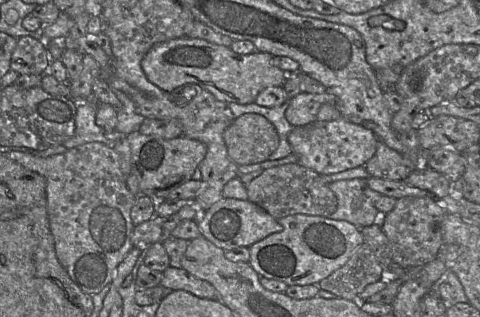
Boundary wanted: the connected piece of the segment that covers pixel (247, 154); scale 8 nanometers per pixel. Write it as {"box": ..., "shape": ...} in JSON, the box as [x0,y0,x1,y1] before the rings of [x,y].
{"box":[223,113,279,166],"shape":[[[245,113],[225,129],[223,139],[232,161],[238,166],[269,160],[279,146],[273,124],[264,116]]]}

